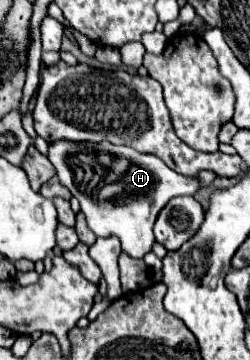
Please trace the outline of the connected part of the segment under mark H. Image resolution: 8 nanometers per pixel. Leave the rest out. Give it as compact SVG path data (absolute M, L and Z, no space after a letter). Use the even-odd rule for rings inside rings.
M67 142L49 144L49 162L57 170L57 178L79 200L89 228L97 236L117 236L123 252L133 258L143 258L153 246L153 222L161 208L175 196L193 196L201 190L197 176L185 178L171 170L161 158L141 154L127 146L113 146L111 142Z

